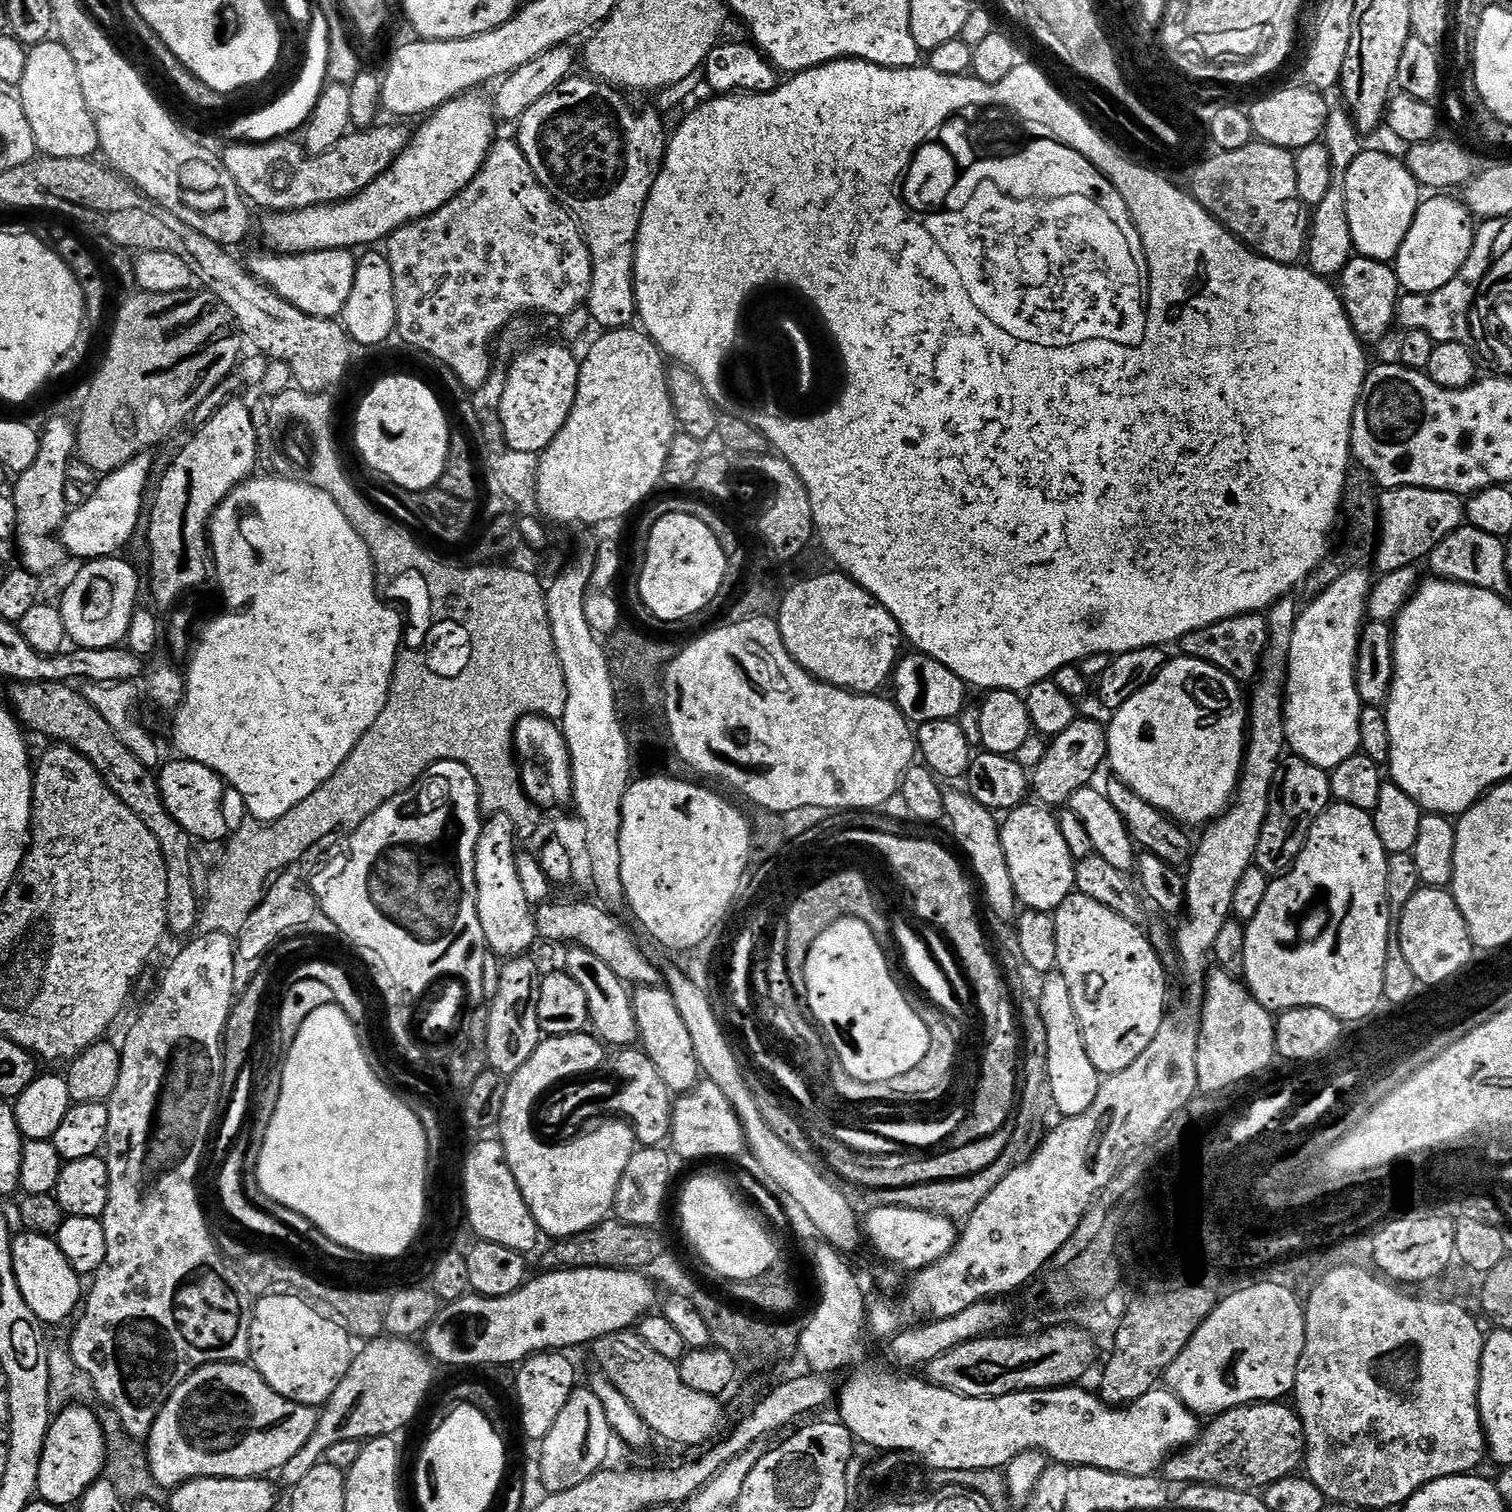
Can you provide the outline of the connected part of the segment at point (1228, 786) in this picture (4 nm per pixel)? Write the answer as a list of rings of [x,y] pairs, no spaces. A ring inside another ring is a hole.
[[[1183,654],[1169,659],[1164,669],[1150,681],[1142,690],[1138,690],[1138,694],[1134,694],[1134,698],[1130,698],[1130,702],[1126,702],[1122,707],[1115,709],[1111,713],[1112,721],[1107,721],[1106,731],[1108,733],[1108,759],[1107,763],[1112,764],[1115,779],[1120,780],[1126,786],[1130,786],[1130,790],[1134,790],[1134,794],[1138,794],[1138,798],[1146,798],[1146,802],[1150,802],[1150,806],[1154,806],[1158,810],[1162,810],[1169,820],[1176,821],[1181,826],[1189,826],[1188,824],[1200,824],[1199,826],[1207,826],[1212,823],[1216,817],[1223,814],[1224,809],[1232,803],[1237,785],[1240,782],[1240,771],[1244,767],[1244,746],[1246,743],[1246,733],[1248,730],[1248,709],[1246,707],[1246,696],[1240,693],[1242,688],[1241,681],[1234,679],[1230,674],[1226,674],[1222,670],[1218,670],[1218,666],[1210,666],[1201,660],[1195,660]]]

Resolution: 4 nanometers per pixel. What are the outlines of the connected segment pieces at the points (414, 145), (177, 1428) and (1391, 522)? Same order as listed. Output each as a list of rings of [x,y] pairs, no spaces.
[[[465,94],[446,102],[437,108],[423,121],[417,132],[411,133],[408,145],[402,154],[396,156],[396,161],[373,184],[366,186],[356,196],[334,204],[320,204],[316,208],[303,208],[297,212],[273,212],[265,215],[264,240],[268,248],[276,254],[306,253],[347,248],[360,250],[365,246],[376,246],[387,241],[392,233],[402,226],[411,224],[413,220],[421,220],[424,216],[434,214],[446,206],[446,202],[454,199],[482,170],[488,160],[488,152],[498,139],[496,124],[498,117],[494,104],[484,94]]]
[[[251,1363],[207,1364],[191,1372],[170,1394],[166,1406],[152,1424],[146,1441],[150,1470],[158,1485],[175,1490],[187,1480],[218,1478],[219,1480],[250,1480],[264,1478],[283,1468],[298,1450],[306,1446],[314,1434],[318,1412],[315,1407],[282,1398],[258,1374]]]
[[[1394,488],[1385,491],[1379,497],[1379,501],[1380,531],[1374,553],[1374,564],[1380,567],[1381,573],[1402,570],[1402,566],[1416,566],[1427,561],[1429,554],[1438,546],[1438,542],[1454,534],[1454,530],[1458,530],[1466,520],[1465,501],[1452,492],[1439,492],[1429,488]]]

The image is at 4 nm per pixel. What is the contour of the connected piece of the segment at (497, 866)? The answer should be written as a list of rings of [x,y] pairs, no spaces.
[[[501,812],[491,813],[480,829],[476,847],[476,905],[482,922],[482,934],[489,949],[501,958],[515,958],[531,953],[532,943],[537,943],[534,906],[522,890],[522,878],[518,878],[518,833],[514,822]]]

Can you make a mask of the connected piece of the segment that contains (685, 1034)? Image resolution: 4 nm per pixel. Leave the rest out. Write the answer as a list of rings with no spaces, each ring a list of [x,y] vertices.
[[[637,987],[632,997],[632,1009],[638,1026],[639,1047],[643,1048],[650,1062],[654,1062],[662,1082],[666,1082],[674,1094],[691,1092],[702,1080],[700,1063],[694,1054],[690,1030],[686,1030],[686,1022],[682,1022],[682,1014],[678,1014],[678,1006],[674,1006],[667,987]]]

